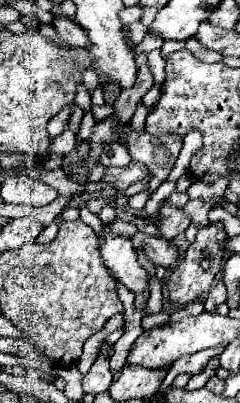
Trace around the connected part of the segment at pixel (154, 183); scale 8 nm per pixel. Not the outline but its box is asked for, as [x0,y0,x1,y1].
[112,116,182,194]

